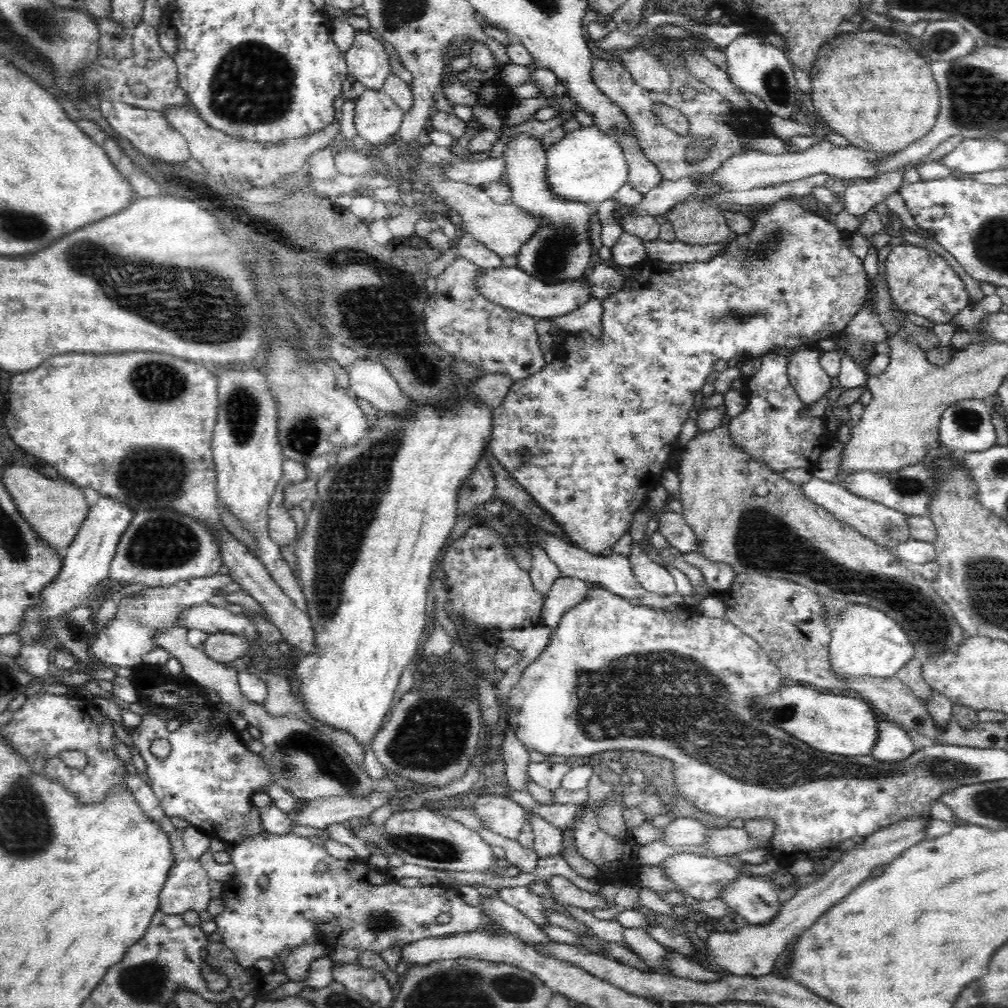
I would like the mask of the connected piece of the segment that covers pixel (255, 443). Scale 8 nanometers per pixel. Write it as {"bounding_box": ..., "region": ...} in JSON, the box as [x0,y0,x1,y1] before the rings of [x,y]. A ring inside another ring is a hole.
{"bounding_box":[211,368,306,611],"region":[[[259,368],[256,370],[226,370],[218,378],[219,406],[217,424],[212,432],[211,445],[214,464],[216,465],[217,498],[220,498],[222,506],[234,518],[238,519],[242,528],[248,530],[254,536],[253,555],[264,563],[268,573],[280,585],[282,591],[294,601],[296,607],[305,611],[306,599],[302,587],[300,587],[292,569],[282,557],[280,547],[270,539],[270,533],[268,533],[268,506],[270,506],[270,500],[272,500],[272,494],[274,494],[278,482],[282,479],[282,462],[285,458],[281,452],[277,436],[279,410],[276,410],[276,402],[274,402],[274,396],[270,394],[270,386],[266,380],[266,376],[260,374]]]}

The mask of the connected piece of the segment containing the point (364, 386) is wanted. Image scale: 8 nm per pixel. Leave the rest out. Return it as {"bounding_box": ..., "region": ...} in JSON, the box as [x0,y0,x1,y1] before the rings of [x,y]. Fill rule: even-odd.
{"bounding_box":[344,358,412,416],"region":[[[358,358],[352,368],[344,369],[350,378],[350,390],[376,409],[397,416],[397,413],[408,412],[412,408],[411,399],[382,364]]]}

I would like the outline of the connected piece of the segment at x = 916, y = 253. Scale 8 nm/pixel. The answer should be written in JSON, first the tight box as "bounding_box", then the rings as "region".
{"bounding_box":[885,243,972,324],"region":[[[905,243],[893,246],[885,261],[891,302],[903,312],[918,314],[937,324],[950,324],[960,310],[972,304],[958,273],[941,255]]]}

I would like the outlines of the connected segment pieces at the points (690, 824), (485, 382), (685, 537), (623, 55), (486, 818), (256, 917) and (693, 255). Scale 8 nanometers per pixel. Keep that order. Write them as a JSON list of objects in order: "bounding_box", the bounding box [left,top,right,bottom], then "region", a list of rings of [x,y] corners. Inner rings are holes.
[{"bounding_box":[660,818,710,846],"region":[[[675,818],[662,828],[660,842],[666,846],[705,845],[710,828],[696,818]]]},{"bounding_box":[471,373,514,410],"region":[[[486,373],[483,379],[472,384],[471,392],[472,396],[493,410],[504,402],[512,384],[514,380],[507,375]]]},{"bounding_box":[658,510,699,552],"region":[[[666,510],[658,520],[658,532],[666,538],[676,552],[698,551],[699,537],[688,527],[686,519],[680,512]]]},{"bounding_box":[616,48,668,92],"region":[[[636,48],[618,51],[616,54],[617,60],[622,62],[642,88],[652,92],[665,92],[668,89],[668,71],[657,56]]]},{"bounding_box":[472,793,525,840],"region":[[[480,793],[472,806],[472,811],[480,815],[480,819],[484,821],[484,828],[514,840],[517,840],[525,821],[523,806],[514,800],[508,800],[501,793]]]},{"bounding_box":[213,833,492,967],"region":[[[269,833],[268,835],[252,835],[250,839],[246,839],[242,843],[233,844],[231,847],[230,844],[227,844],[226,850],[230,854],[232,864],[236,866],[236,874],[234,874],[234,878],[224,884],[222,899],[225,903],[225,909],[219,915],[213,916],[213,920],[218,925],[216,932],[222,935],[222,943],[228,947],[228,950],[233,952],[234,960],[242,967],[252,967],[260,958],[271,959],[274,958],[274,956],[282,954],[282,952],[286,952],[286,950],[290,952],[290,950],[294,950],[294,948],[298,948],[298,946],[302,946],[302,944],[310,944],[310,942],[321,942],[321,944],[328,947],[330,953],[334,948],[340,948],[340,946],[342,946],[342,948],[354,948],[354,950],[357,951],[376,950],[377,952],[381,952],[386,950],[386,948],[390,948],[390,946],[403,947],[404,945],[424,940],[425,938],[444,937],[452,934],[480,931],[481,929],[486,929],[492,920],[486,913],[482,913],[482,909],[474,907],[464,901],[455,888],[450,888],[444,884],[436,886],[418,885],[414,886],[414,888],[406,888],[406,886],[402,886],[398,880],[389,878],[383,870],[379,871],[379,868],[375,868],[375,866],[368,863],[360,863],[358,859],[338,860],[338,858],[333,858],[326,852],[325,847],[316,845],[310,837],[300,837],[294,833],[283,835],[274,833]],[[322,861],[329,865],[329,871],[326,873],[319,873],[316,870],[317,864]],[[261,878],[268,880],[265,888],[260,884]],[[444,912],[449,912],[452,918],[448,924],[440,924],[440,922],[436,920],[438,916],[444,914]]]},{"bounding_box":[644,238,725,263],"region":[[[660,238],[653,241],[644,241],[647,256],[650,259],[658,259],[667,263],[681,263],[706,261],[721,253],[725,243],[714,243],[709,245],[689,245],[678,239],[666,242]]]}]

